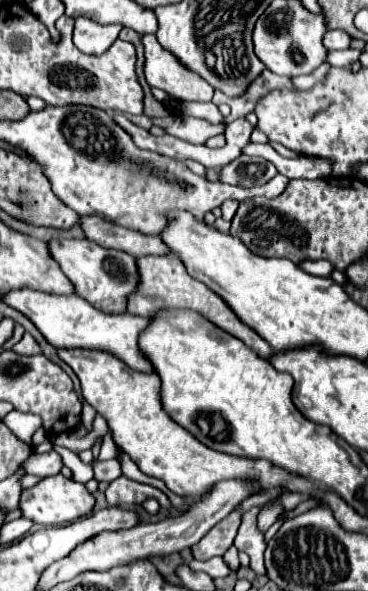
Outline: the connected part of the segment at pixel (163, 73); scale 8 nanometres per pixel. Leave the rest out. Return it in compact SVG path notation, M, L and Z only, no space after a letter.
M155 34L141 36L145 48L145 80L153 88L161 88L177 102L209 102L213 88L187 68L181 68L165 48L157 44Z

